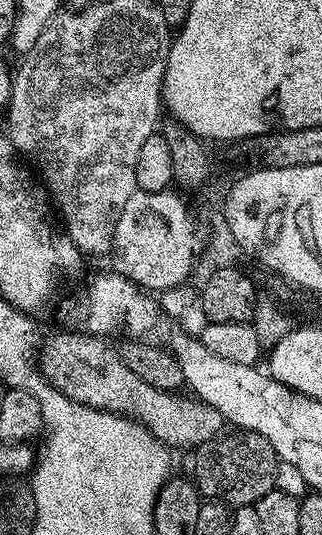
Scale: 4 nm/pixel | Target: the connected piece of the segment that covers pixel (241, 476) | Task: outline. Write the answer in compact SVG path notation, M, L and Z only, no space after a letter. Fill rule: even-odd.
M249 432L223 433L217 438L200 444L193 451L194 474L192 481L203 499L222 502L224 505L237 508L253 506L268 491L275 489L278 454L264 440L264 436Z

